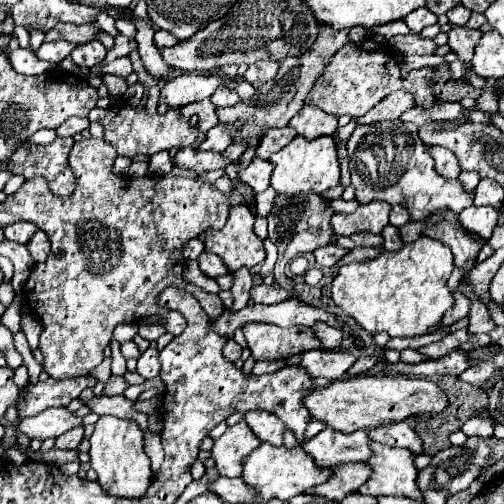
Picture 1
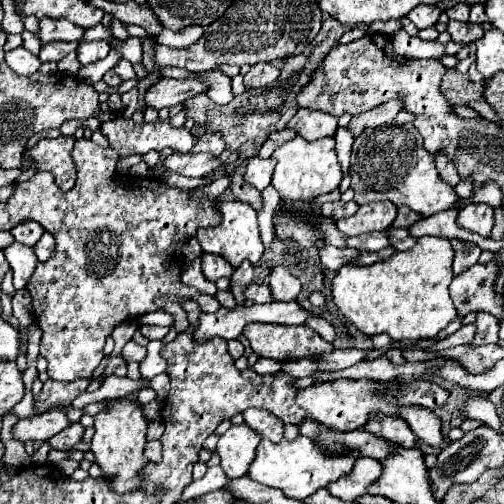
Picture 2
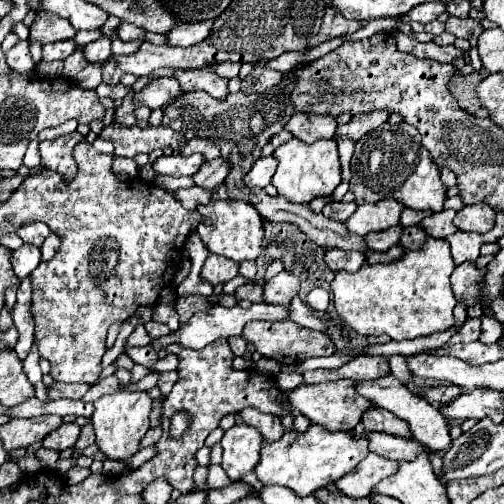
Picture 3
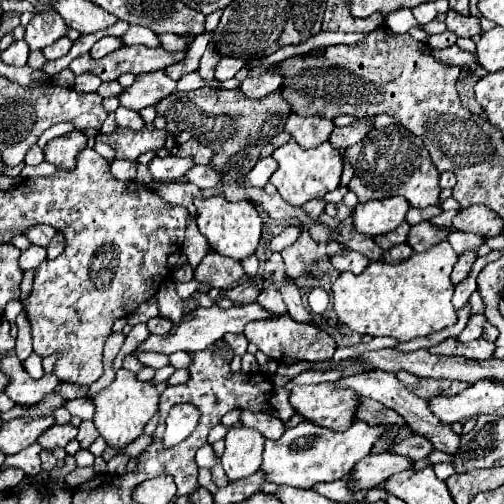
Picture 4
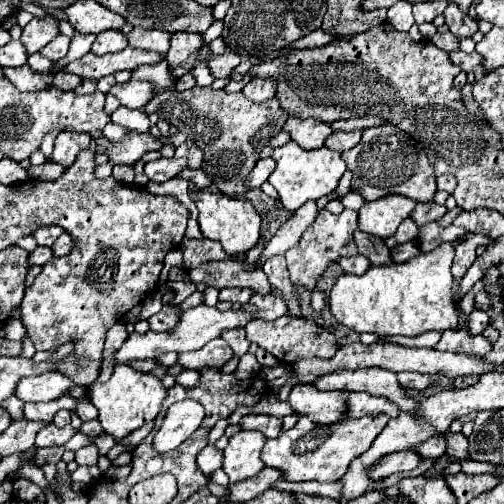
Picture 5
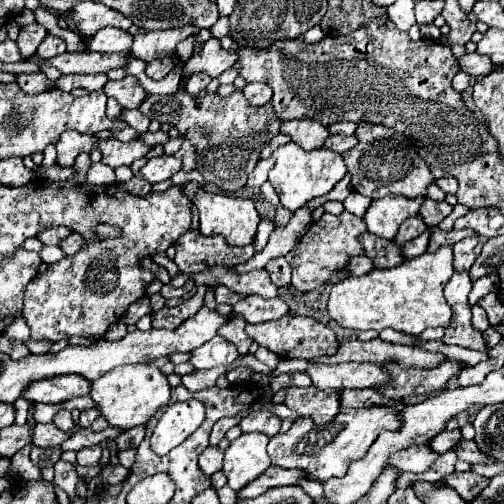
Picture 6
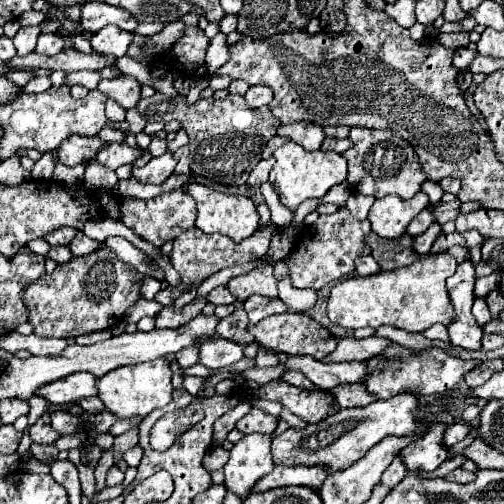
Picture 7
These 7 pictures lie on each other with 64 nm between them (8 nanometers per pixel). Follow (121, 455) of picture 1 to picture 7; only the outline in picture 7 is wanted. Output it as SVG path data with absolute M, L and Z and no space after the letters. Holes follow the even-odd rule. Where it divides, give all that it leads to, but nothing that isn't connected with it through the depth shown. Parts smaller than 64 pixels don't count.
M156 358L152 362L144 364L132 364L124 368L116 368L116 372L108 372L108 376L102 376L96 380L98 396L106 404L106 410L114 412L118 418L130 418L130 416L146 416L156 408L166 406L172 400L172 370L170 360Z

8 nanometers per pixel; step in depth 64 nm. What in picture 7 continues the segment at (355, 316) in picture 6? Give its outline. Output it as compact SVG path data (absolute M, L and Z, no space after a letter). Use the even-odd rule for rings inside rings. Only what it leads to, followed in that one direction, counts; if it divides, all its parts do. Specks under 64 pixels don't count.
M428 254L424 260L408 268L398 268L392 272L380 272L374 276L354 276L338 282L328 298L328 318L344 328L378 328L382 324L402 328L406 332L424 332L432 324L450 324L456 318L454 306L450 302L446 280L456 272L456 260L442 254Z

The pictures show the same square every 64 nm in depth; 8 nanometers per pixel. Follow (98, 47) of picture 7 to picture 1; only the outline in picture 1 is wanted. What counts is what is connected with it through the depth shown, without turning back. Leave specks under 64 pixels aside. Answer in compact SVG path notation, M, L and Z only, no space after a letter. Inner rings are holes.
M90 40L90 44L80 44L74 48L74 52L70 54L72 60L80 66L80 68L92 68L94 64L100 64L106 56L106 46L98 40Z

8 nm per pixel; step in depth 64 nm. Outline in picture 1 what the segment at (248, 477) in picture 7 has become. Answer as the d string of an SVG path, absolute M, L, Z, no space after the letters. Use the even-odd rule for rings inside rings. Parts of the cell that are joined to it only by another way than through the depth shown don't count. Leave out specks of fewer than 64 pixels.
M238 422L230 426L212 448L212 458L216 460L216 468L220 476L236 478L242 476L244 458L260 446L260 438L254 436L254 432L248 428L248 424Z

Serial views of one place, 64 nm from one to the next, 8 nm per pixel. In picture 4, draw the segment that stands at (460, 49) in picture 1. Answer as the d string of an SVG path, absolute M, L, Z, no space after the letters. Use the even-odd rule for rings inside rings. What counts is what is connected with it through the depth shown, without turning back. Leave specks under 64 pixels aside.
M450 10L446 14L446 26L456 36L464 36L464 38L472 38L472 36L482 32L480 30L480 20L476 16L462 16L456 10Z

